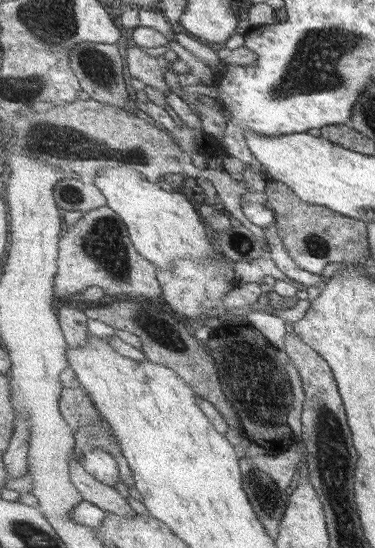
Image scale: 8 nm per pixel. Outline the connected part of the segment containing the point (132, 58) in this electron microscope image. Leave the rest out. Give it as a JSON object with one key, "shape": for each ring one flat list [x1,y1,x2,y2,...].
{"shape":[[126,46,126,61,129,73,132,77,141,80,146,86,157,88,166,97,170,93,166,81,164,81,164,70,172,71,171,62,164,56,152,57,142,51,142,47]]}

